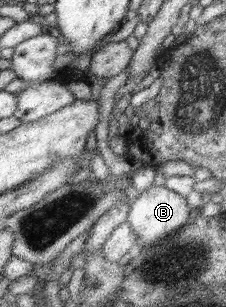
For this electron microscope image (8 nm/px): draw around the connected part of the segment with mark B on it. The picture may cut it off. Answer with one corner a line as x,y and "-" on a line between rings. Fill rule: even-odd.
152,185
147,188
129,205
127,223
133,228
134,232
143,236
143,239
138,241
135,251
140,251
146,246
152,246
158,240
168,238
169,235
174,235
176,231
180,230
180,227
188,222
190,213
191,209
186,204
185,197
170,189
168,185

